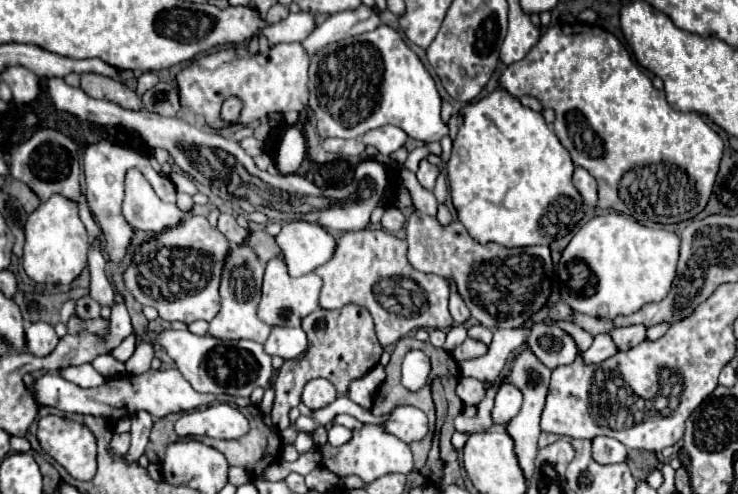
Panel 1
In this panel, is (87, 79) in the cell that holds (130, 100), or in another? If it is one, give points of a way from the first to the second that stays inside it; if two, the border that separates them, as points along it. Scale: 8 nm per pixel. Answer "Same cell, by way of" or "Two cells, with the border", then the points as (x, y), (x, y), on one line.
Same cell, by way of (109, 88)

